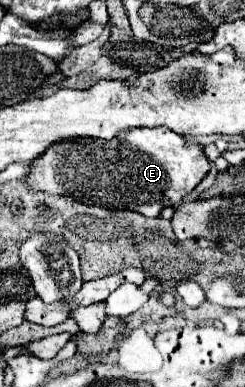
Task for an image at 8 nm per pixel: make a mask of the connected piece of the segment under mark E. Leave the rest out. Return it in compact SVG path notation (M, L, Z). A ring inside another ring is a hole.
M154 127L154 129L132 129L132 131L122 131L120 135L116 135L116 139L110 139L108 143L104 143L104 139L70 139L70 141L64 141L64 143L54 143L52 147L48 147L48 151L44 151L44 155L38 155L30 167L30 171L26 173L24 177L24 183L28 185L28 189L32 193L48 193L52 197L60 197L60 195L66 195L66 197L72 197L76 201L82 201L86 205L98 205L98 207L104 207L104 209L128 209L128 211L136 211L136 213L142 213L144 217L158 217L162 207L174 207L176 203L180 203L208 173L210 169L210 163L202 151L200 145L196 143L188 143L184 137L180 137L178 133L170 131L168 127Z

